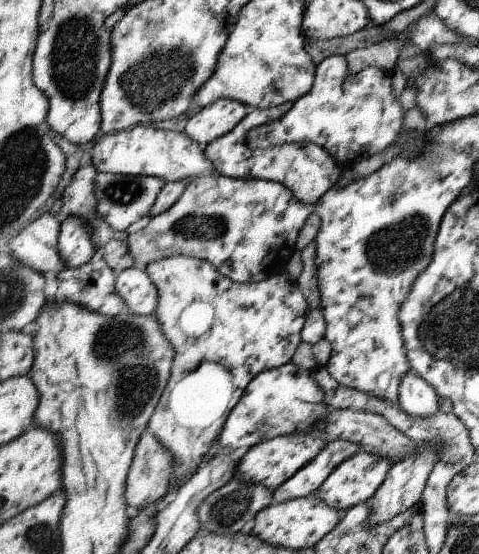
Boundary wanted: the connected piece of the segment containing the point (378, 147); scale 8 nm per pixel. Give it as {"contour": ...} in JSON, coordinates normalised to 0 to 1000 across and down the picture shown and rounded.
{"contour":[[[693,99],[660,116],[660,141],[647,170],[630,171],[630,177],[622,179],[610,197],[589,208],[589,213],[572,215],[572,218],[534,229],[520,238],[518,258],[530,269],[580,267],[597,258],[618,256],[656,258],[685,273],[718,305],[731,305],[733,300],[772,287],[781,278],[810,271],[818,262],[831,265],[831,280],[825,283],[868,287],[885,276],[885,269],[898,262],[894,240],[902,233],[910,233],[914,226],[891,227],[879,245],[846,251],[841,262],[837,260],[843,245],[841,220],[848,200],[839,197],[833,182],[818,175],[818,143],[804,126],[768,121],[745,135],[733,135],[718,99]]]}

